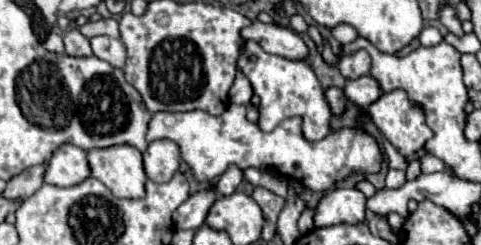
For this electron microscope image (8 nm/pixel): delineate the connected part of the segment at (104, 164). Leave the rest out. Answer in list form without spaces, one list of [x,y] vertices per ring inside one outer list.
[[[120,144],[108,148],[92,148],[86,152],[90,174],[104,182],[118,198],[144,196],[142,154],[134,146]]]

